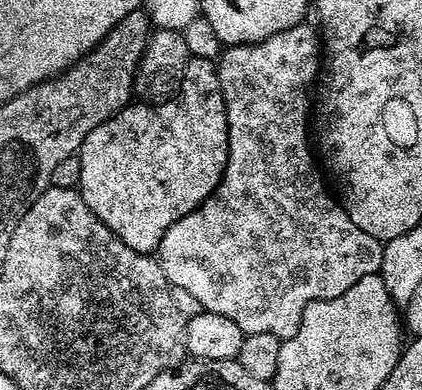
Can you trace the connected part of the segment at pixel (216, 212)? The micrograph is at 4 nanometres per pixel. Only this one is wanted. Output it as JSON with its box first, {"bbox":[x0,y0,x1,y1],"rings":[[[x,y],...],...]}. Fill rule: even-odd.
{"bbox":[158,23,384,339],"rings":[[[301,23],[278,35],[270,35],[270,39],[262,39],[253,45],[229,45],[220,53],[218,68],[228,111],[228,168],[220,186],[197,209],[182,215],[182,219],[173,223],[160,240],[158,260],[168,284],[173,289],[190,291],[190,295],[198,299],[201,310],[226,315],[226,319],[234,319],[234,323],[238,323],[238,327],[245,335],[269,333],[281,339],[292,337],[294,331],[298,331],[302,311],[307,305],[315,301],[334,299],[342,295],[342,291],[350,291],[350,287],[354,287],[358,279],[377,276],[383,261],[384,245],[374,235],[366,235],[366,231],[362,231],[362,227],[356,227],[354,219],[346,215],[343,204],[334,196],[333,190],[332,193],[328,190],[328,185],[324,182],[319,167],[316,166],[317,158],[314,156],[313,142],[312,145],[308,142],[308,112],[311,109],[313,112],[314,109],[312,84],[315,81],[317,84],[318,74],[322,69],[322,37],[315,28],[313,29],[308,23]]]}

